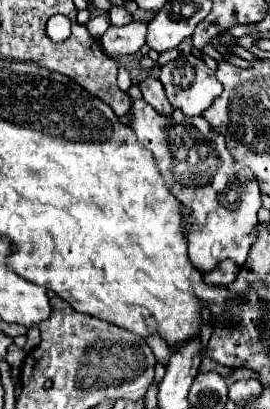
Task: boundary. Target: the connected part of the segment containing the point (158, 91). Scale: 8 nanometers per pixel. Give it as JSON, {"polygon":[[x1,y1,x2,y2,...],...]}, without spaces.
{"polygon":[[147,77,147,79,143,79,143,81,139,83,139,87,141,87,141,91,143,91,143,99,145,99,151,107,159,109,159,113,163,113,163,115,171,115,171,113,173,113,171,103,167,103,165,87,163,87,163,83,161,83,159,79]]}

